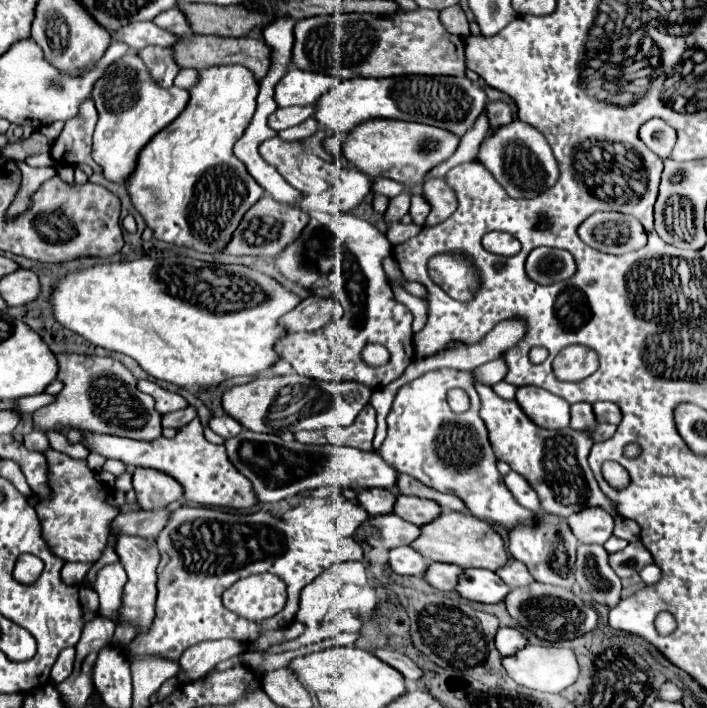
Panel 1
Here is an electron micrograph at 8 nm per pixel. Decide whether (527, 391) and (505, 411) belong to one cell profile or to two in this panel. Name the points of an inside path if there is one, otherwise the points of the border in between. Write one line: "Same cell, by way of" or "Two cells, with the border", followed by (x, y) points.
Two cells, with the border (515, 399), (520, 408), (526, 413), (526, 416), (536, 426), (545, 428), (545, 430), (562, 430), (562, 428), (569, 427)

